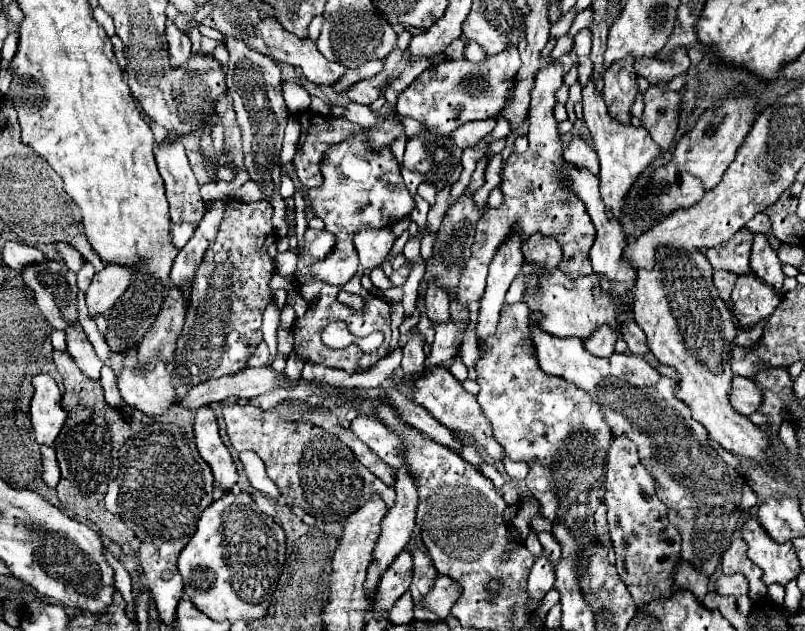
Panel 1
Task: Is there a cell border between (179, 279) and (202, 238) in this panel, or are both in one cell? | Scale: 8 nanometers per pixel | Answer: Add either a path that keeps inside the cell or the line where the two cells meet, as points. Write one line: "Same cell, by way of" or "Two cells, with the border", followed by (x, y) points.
Same cell, by way of (192, 257)

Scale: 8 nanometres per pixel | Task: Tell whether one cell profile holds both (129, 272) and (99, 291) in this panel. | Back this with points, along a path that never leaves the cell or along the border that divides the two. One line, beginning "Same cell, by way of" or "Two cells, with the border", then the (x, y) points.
Same cell, by way of (114, 279)

